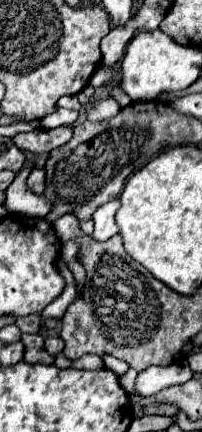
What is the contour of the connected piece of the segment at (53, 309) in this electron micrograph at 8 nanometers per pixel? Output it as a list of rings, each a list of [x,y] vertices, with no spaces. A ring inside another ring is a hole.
[[[58,261],[58,269],[60,269],[60,273],[62,273],[64,279],[66,279],[66,289],[64,289],[64,293],[62,293],[58,299],[54,299],[54,301],[42,311],[42,319],[62,319],[66,307],[76,299],[76,293],[78,293],[76,281],[74,281],[74,277],[72,277],[72,271],[68,271],[68,267],[64,265],[64,261]]]

